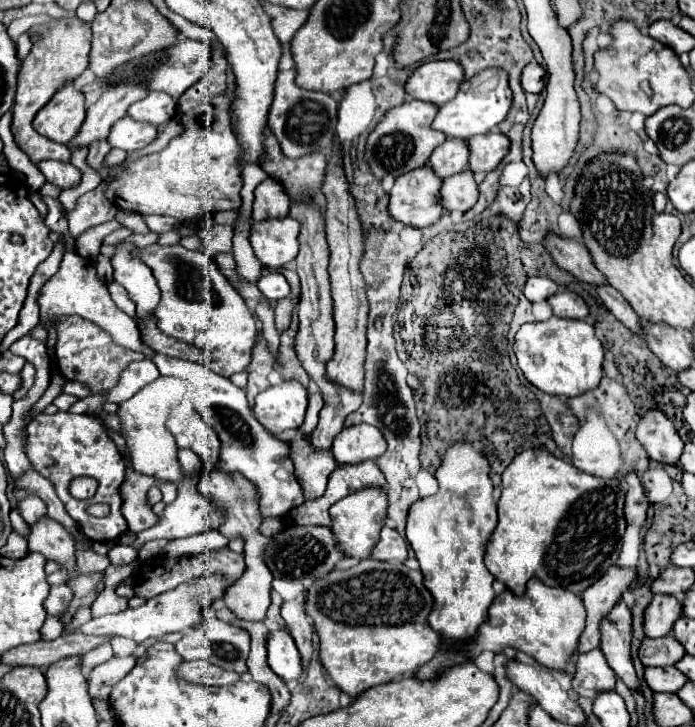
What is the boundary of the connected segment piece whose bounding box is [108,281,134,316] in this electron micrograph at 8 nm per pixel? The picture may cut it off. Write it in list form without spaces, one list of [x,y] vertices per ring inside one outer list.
[[[114,281],[108,285],[108,290],[110,290],[110,294],[112,294],[114,304],[116,304],[122,312],[126,312],[128,316],[134,316],[134,302],[128,298],[126,289]]]

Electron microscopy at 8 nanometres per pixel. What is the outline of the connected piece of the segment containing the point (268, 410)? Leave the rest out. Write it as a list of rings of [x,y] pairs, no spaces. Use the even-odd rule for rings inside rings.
[[[284,380],[268,386],[254,400],[254,418],[268,428],[270,434],[280,434],[288,428],[298,428],[304,422],[308,408],[308,392],[296,380]]]

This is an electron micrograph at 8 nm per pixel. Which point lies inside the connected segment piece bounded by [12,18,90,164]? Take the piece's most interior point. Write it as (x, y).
(60, 48)

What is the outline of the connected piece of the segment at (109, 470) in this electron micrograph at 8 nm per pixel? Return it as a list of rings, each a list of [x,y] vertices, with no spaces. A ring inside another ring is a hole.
[[[56,412],[54,416],[40,414],[28,424],[28,446],[26,456],[32,468],[52,482],[57,496],[64,502],[68,514],[78,522],[82,532],[94,542],[106,542],[120,538],[128,526],[122,516],[122,484],[126,480],[126,464],[124,458],[106,432],[104,422],[92,414],[70,414]],[[76,476],[92,476],[98,480],[98,490],[92,500],[76,500],[68,492],[68,484]],[[90,504],[108,504],[110,516],[96,518],[88,514]]]

